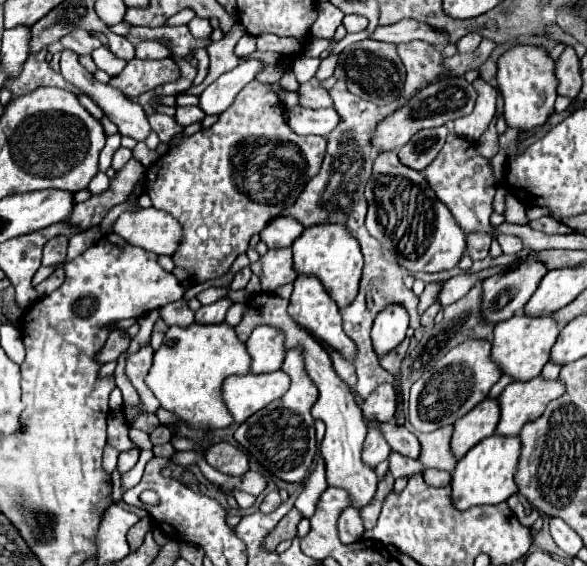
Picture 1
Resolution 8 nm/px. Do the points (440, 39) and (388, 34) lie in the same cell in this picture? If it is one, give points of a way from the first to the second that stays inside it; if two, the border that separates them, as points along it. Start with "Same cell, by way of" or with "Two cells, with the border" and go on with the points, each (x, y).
Same cell, by way of (433, 37)

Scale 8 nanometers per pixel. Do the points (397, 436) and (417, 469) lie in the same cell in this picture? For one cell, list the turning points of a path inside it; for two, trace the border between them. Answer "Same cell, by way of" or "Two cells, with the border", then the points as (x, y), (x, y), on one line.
Two cells, with the border (391, 451), (398, 452), (400, 453), (400, 455), (409, 457), (410, 459), (419, 460)

